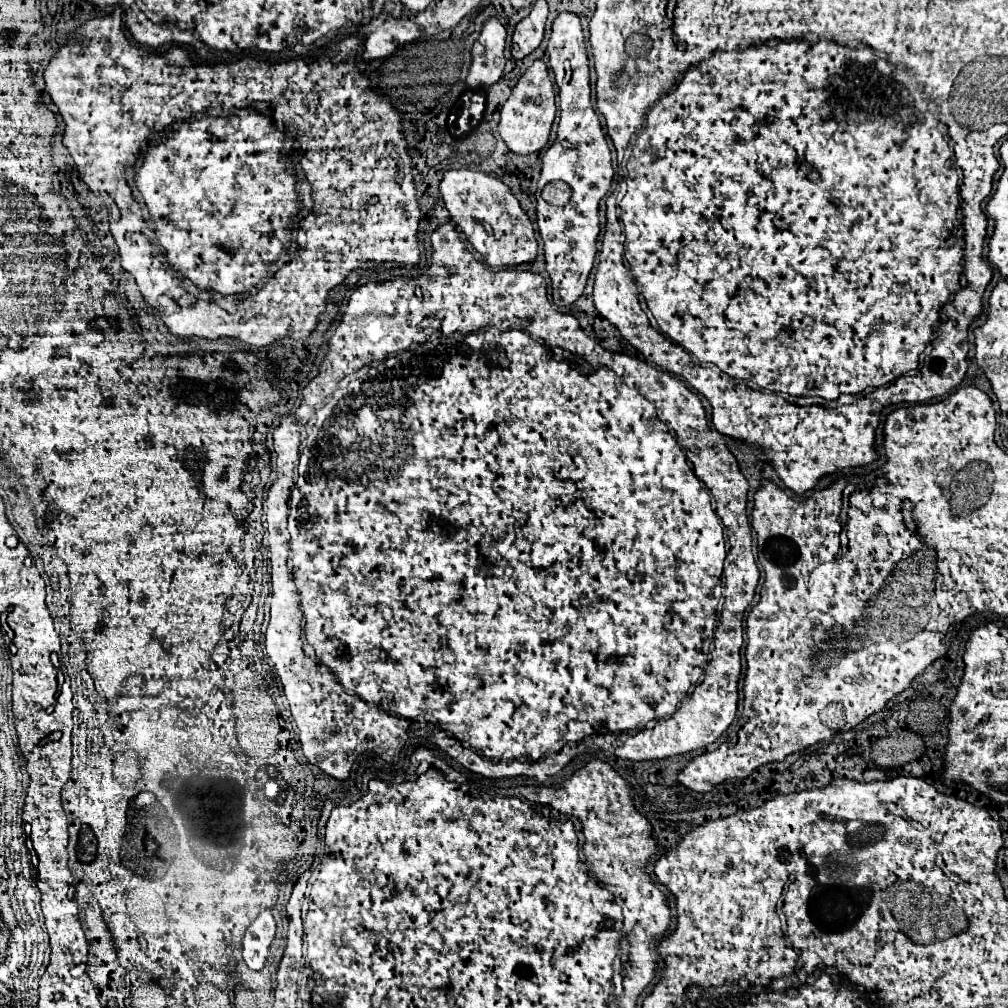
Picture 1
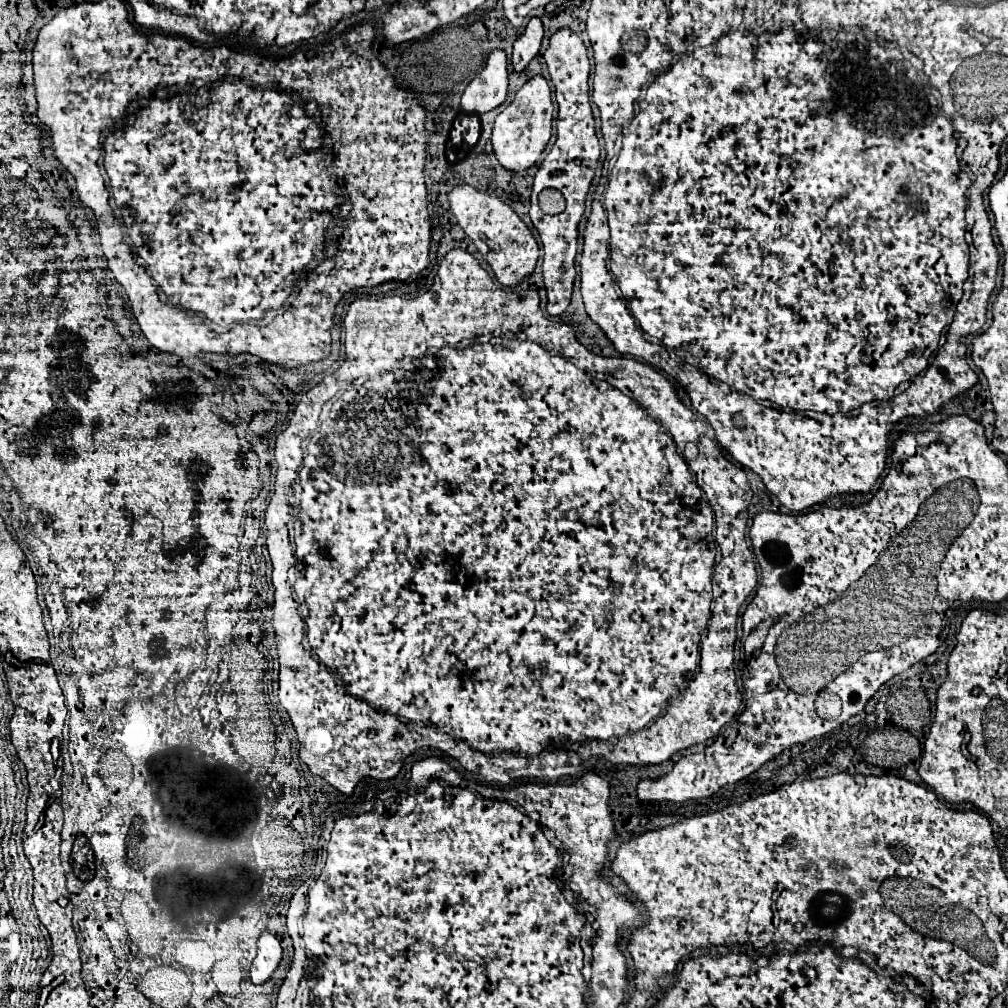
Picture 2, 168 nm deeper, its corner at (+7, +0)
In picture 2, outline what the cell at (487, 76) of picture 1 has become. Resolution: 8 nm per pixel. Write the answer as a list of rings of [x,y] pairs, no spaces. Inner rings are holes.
[[[491,50],[485,68],[467,84],[461,96],[463,112],[489,112],[507,96],[507,56],[503,50]]]

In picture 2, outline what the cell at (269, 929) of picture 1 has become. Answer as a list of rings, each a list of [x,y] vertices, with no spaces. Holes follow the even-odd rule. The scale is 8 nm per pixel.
[[[263,932],[257,938],[257,956],[253,960],[251,968],[251,982],[263,984],[267,978],[271,978],[273,970],[281,962],[281,944],[271,932]]]

